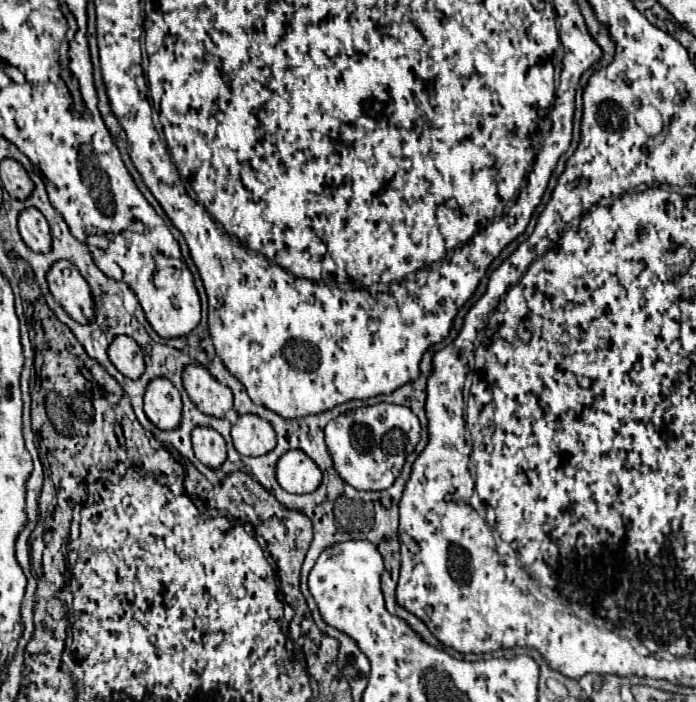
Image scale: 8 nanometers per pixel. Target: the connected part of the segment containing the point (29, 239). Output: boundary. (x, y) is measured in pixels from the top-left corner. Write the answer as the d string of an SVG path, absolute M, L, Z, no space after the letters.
M24 208L18 216L18 228L24 244L34 252L48 252L50 250L50 228L42 212L36 208Z

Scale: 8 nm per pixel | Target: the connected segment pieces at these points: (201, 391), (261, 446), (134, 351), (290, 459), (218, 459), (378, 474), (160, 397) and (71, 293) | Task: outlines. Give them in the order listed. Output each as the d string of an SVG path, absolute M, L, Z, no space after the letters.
M192 362L184 368L182 384L190 400L204 414L222 418L232 408L234 400L232 400L230 388L214 380L214 376L210 376L210 372L198 362Z
M254 414L238 416L230 436L234 448L242 456L262 456L276 446L276 434L274 428L270 428L270 422Z
M120 334L110 342L108 348L108 356L110 362L128 378L136 380L142 372L144 372L144 358L142 358L142 350L136 344L134 338Z
M290 450L276 464L278 484L292 494L314 492L322 482L322 472L302 450Z
M194 428L192 446L196 458L210 468L218 468L226 460L226 442L214 428Z
M374 404L340 414L326 424L324 434L334 468L346 484L356 490L384 490L392 486L406 456L416 448L420 440L420 422L406 406Z
M166 378L150 380L144 394L144 412L154 426L160 430L170 430L180 424L182 400L180 392Z
M58 260L52 264L46 274L52 296L62 304L62 308L80 324L86 324L94 318L92 292L78 268L68 260Z

